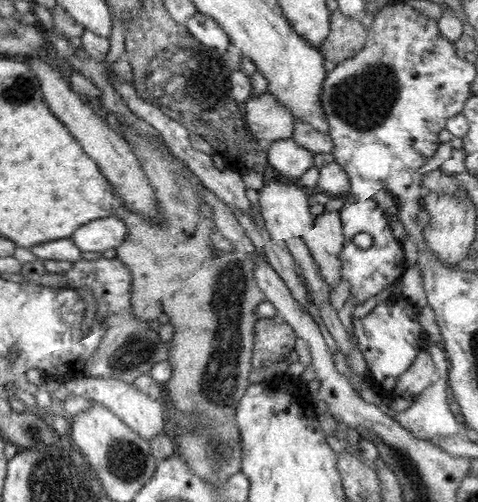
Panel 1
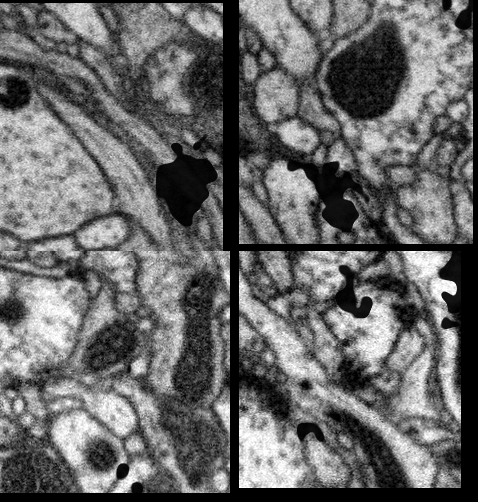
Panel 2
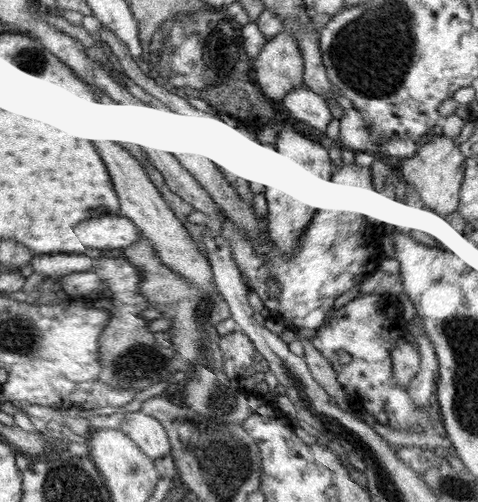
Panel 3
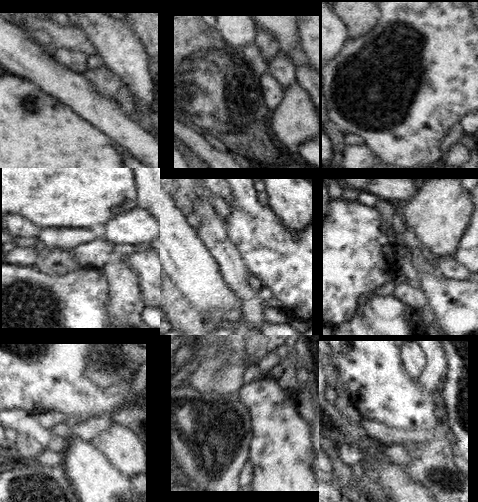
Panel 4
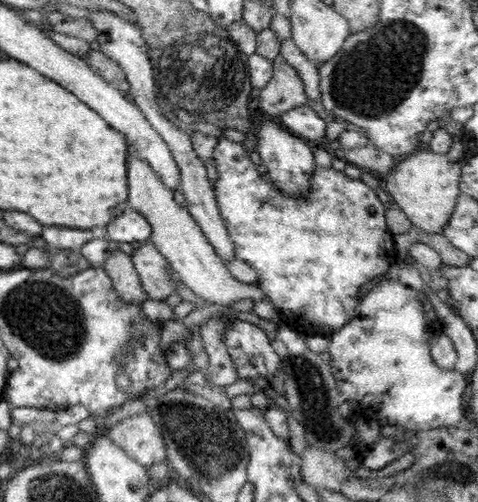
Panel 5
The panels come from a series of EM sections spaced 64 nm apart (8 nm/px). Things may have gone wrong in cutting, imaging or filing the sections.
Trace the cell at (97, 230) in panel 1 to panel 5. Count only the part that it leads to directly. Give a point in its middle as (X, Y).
(129, 226)

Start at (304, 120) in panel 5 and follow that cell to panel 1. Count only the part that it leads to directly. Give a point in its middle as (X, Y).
(288, 159)

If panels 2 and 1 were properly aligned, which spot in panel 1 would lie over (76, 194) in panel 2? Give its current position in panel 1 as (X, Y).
(74, 198)

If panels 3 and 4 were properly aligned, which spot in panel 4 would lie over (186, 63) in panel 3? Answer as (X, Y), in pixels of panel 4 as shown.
(210, 102)

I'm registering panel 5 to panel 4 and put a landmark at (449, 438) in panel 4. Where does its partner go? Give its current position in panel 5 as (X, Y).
(468, 430)

